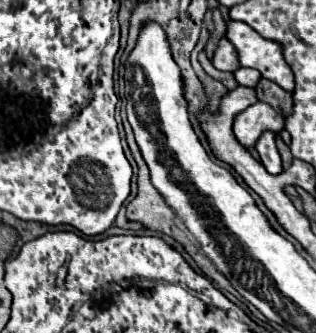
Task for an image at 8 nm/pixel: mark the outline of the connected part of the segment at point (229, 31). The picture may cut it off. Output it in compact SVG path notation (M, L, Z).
M226 20L226 38L234 44L240 66L258 70L262 78L276 82L286 92L294 90L294 74L284 62L278 42L266 40L248 24L232 20Z

